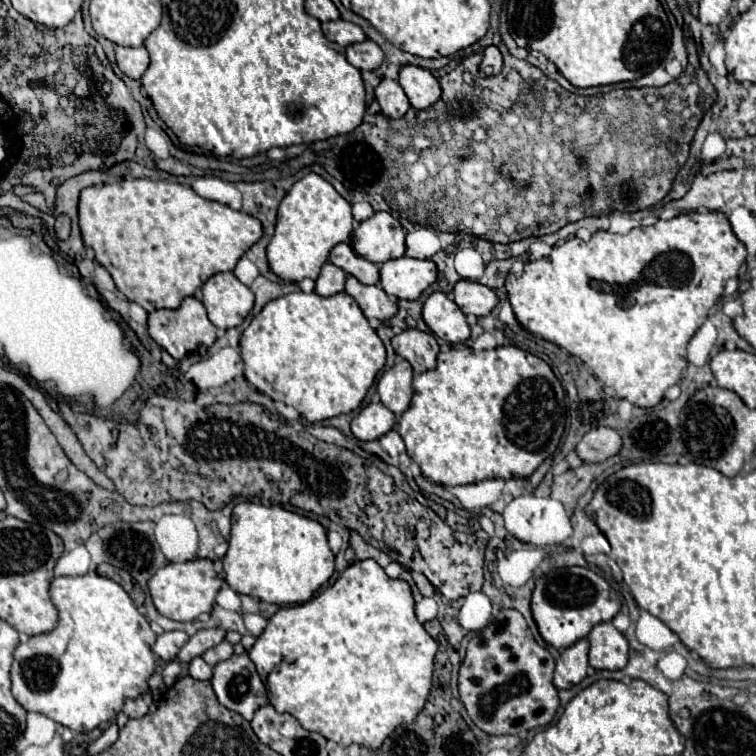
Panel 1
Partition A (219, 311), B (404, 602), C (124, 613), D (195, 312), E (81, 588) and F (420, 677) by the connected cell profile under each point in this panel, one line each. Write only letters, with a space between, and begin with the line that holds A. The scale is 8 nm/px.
A
B F
C E
D

